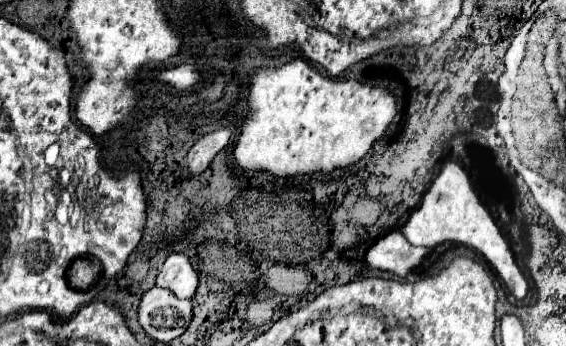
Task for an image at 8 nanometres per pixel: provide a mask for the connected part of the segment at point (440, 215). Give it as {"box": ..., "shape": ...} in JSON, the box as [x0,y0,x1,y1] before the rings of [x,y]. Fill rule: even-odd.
{"box":[401,162,529,300],"shape":[[[457,162],[443,164],[441,172],[435,176],[433,184],[425,192],[419,208],[411,214],[411,218],[401,228],[401,232],[413,246],[435,248],[439,244],[449,242],[449,244],[461,244],[461,246],[473,248],[475,252],[485,256],[485,260],[493,266],[493,270],[501,276],[501,280],[517,300],[523,300],[527,296],[527,288],[529,288],[527,278],[519,270],[515,256],[507,240],[503,238],[501,230],[493,222],[491,214],[485,210],[479,196],[473,192],[467,172]]]}

